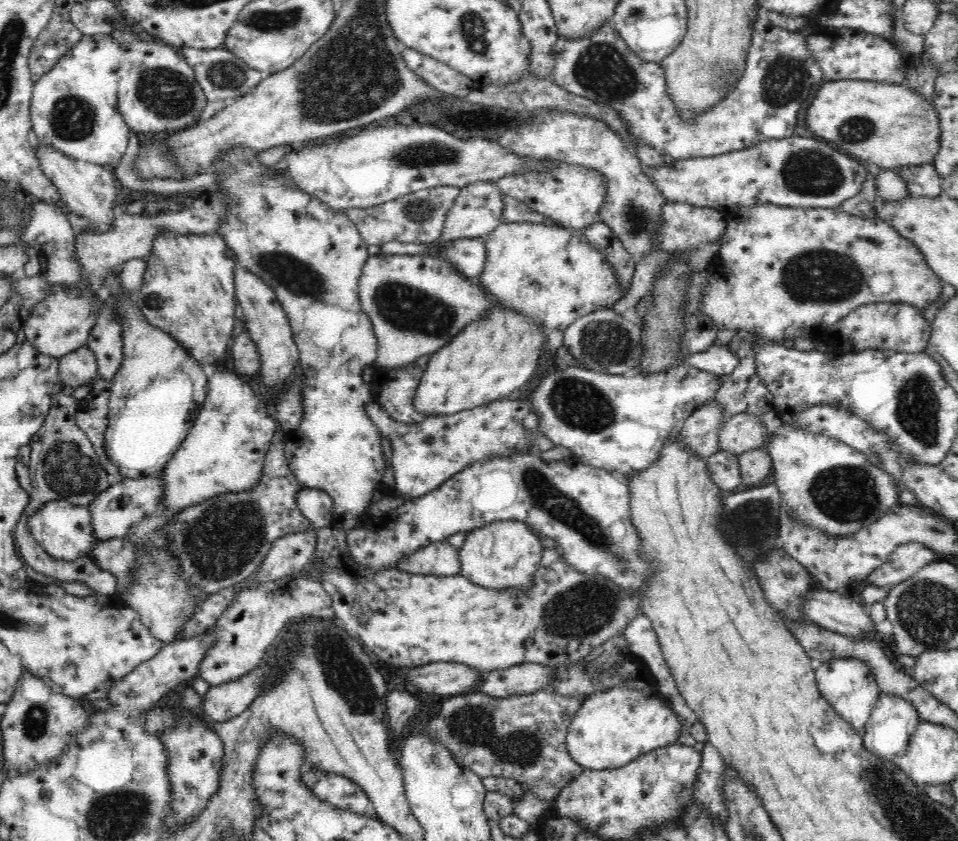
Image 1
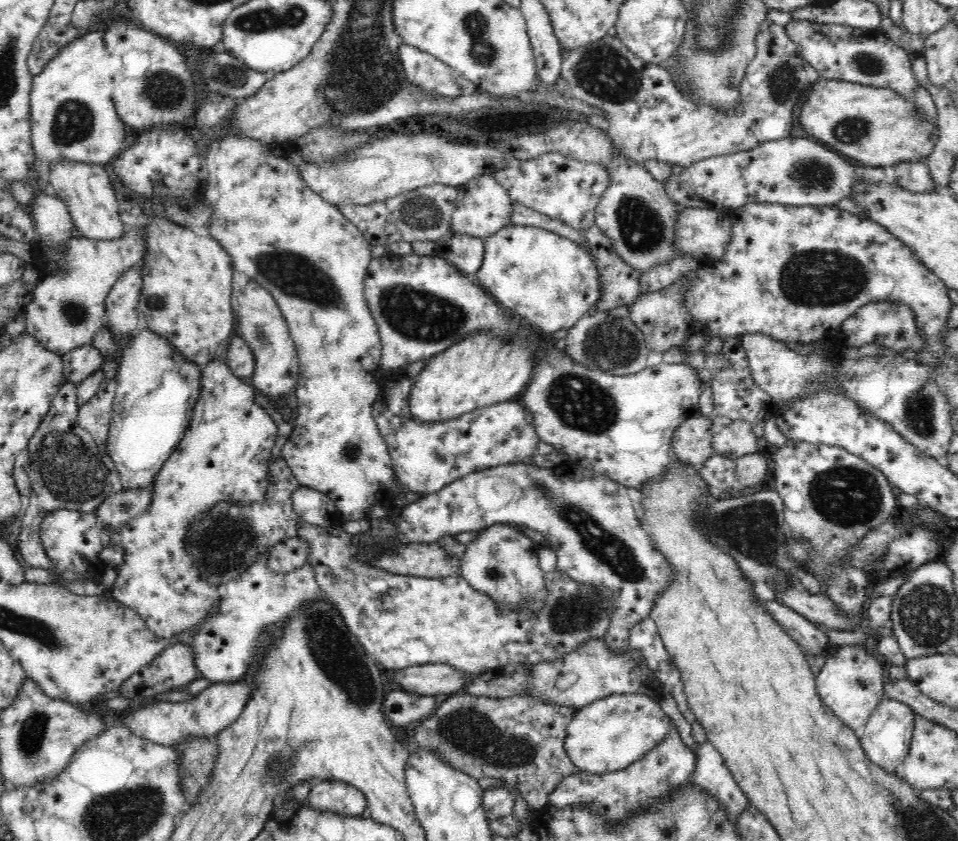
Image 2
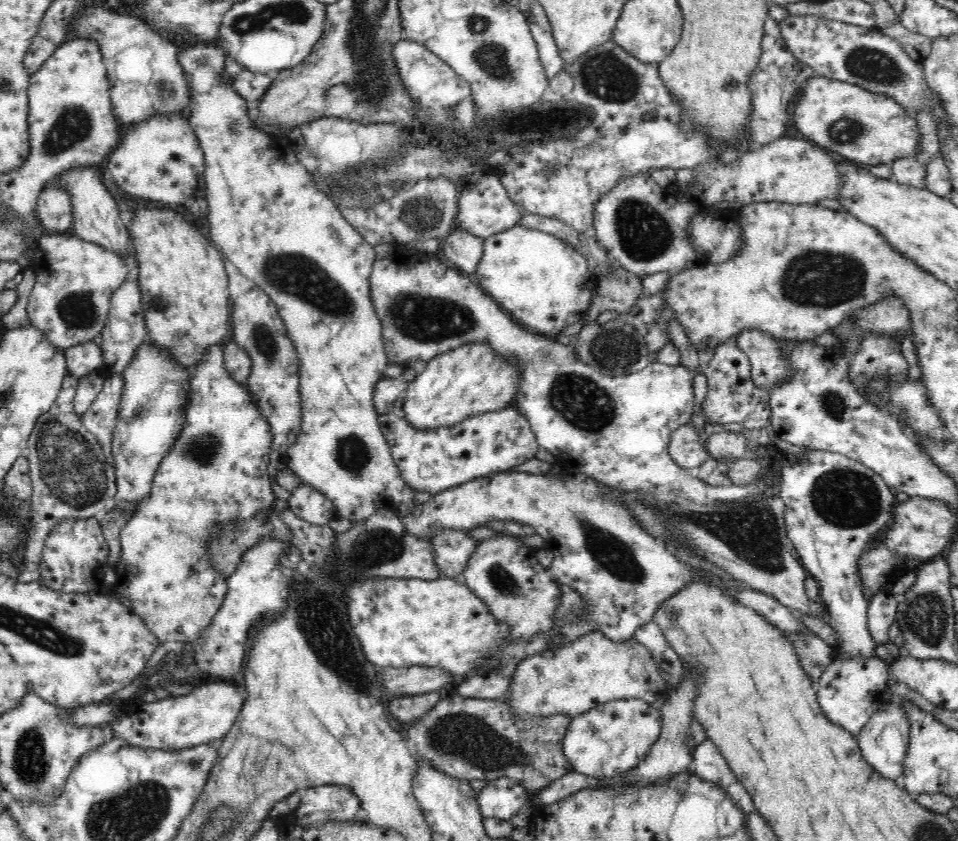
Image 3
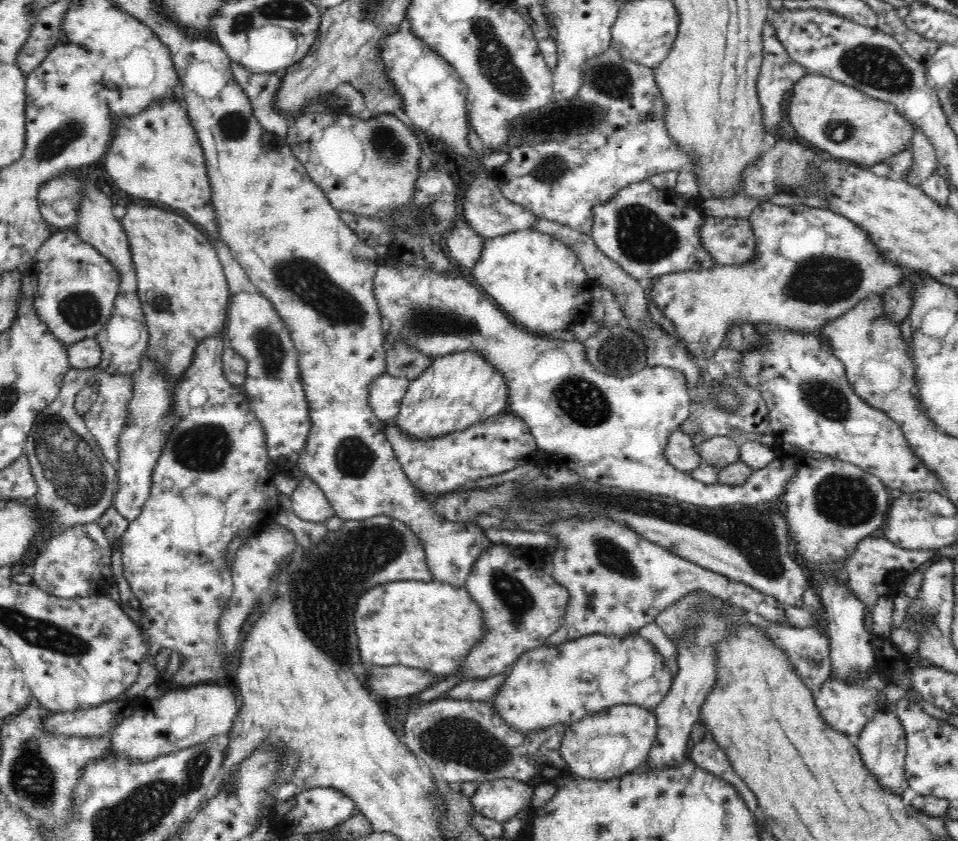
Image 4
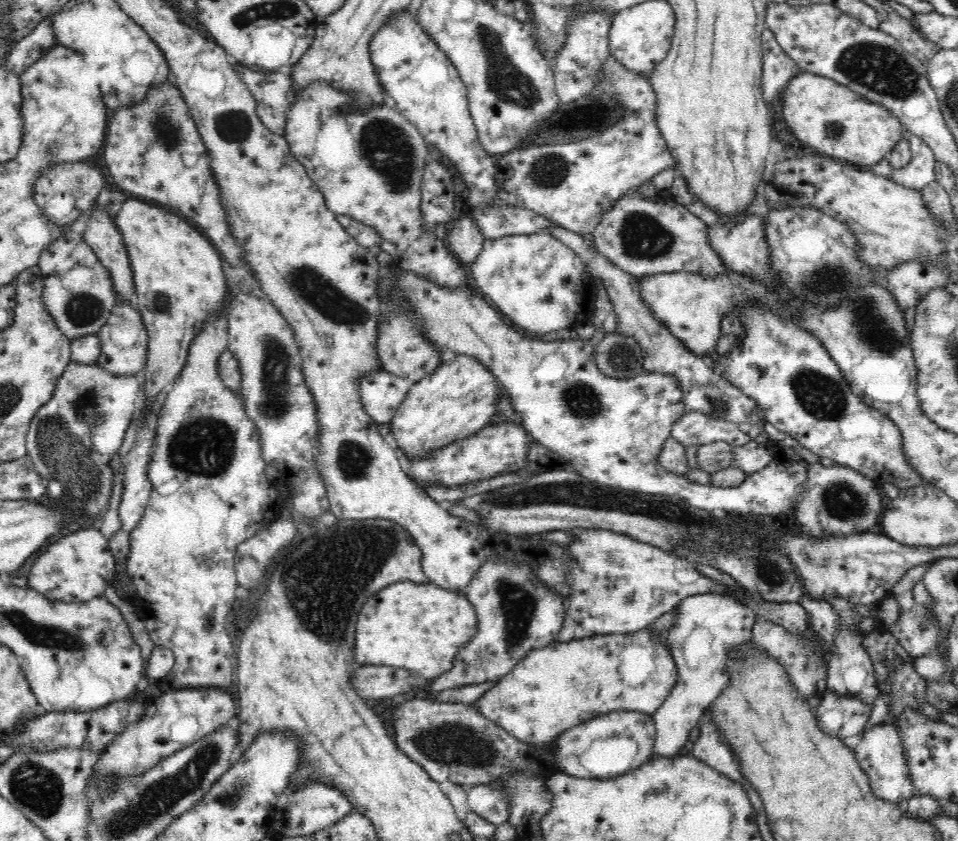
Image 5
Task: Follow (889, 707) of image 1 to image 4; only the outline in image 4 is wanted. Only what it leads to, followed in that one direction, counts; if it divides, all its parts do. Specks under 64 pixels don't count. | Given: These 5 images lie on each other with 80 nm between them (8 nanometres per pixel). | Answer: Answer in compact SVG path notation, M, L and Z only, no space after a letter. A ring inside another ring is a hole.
M879 710L872 720L859 734L857 747L862 762L877 778L878 784L886 790L902 795L902 782L907 780L905 775L905 756L907 753L904 727L895 712Z

